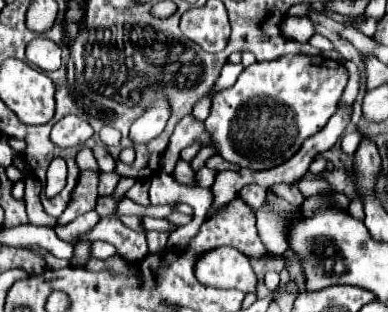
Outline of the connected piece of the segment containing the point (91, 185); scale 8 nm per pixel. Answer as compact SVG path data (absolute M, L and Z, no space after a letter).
M82 172L78 186L74 188L70 206L64 210L64 214L56 220L58 226L66 226L80 214L86 214L94 210L98 198L98 172Z

